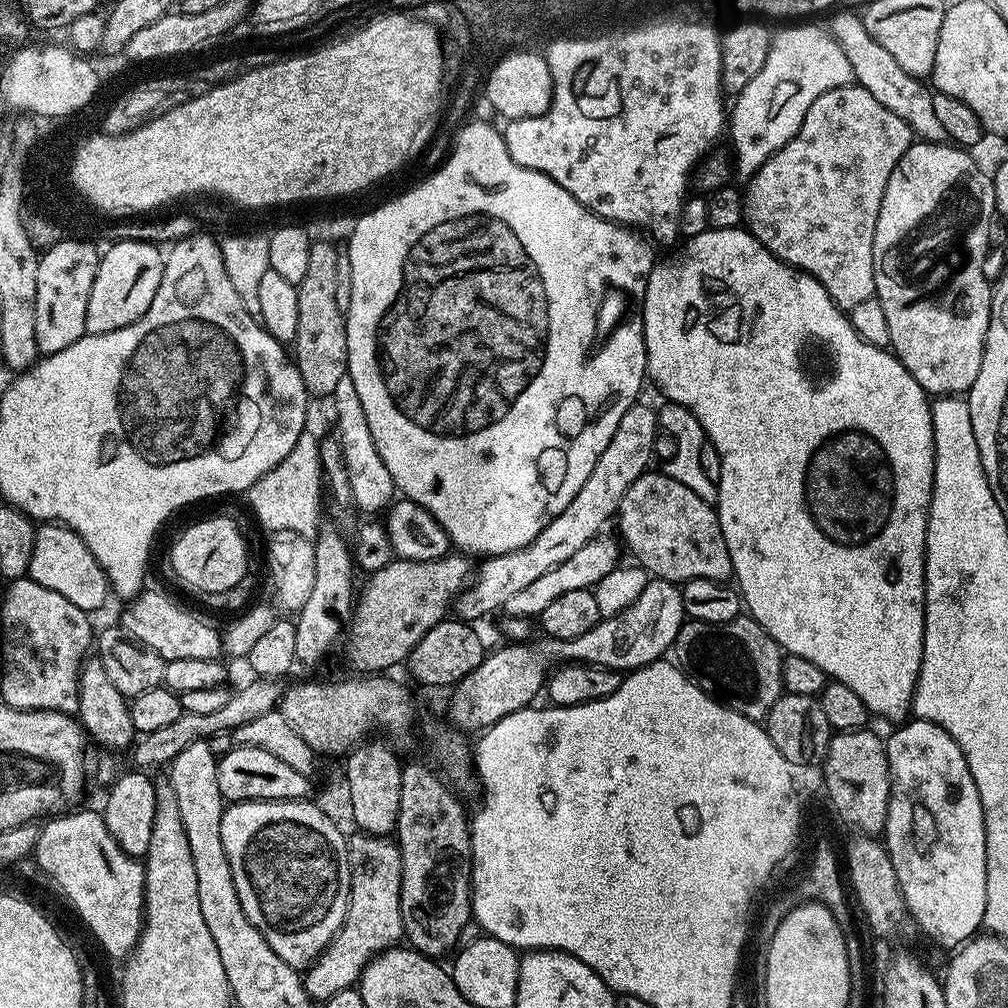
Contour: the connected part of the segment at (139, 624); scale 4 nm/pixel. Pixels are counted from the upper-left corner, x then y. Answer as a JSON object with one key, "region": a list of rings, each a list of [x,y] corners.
{"region":[[[141,591],[127,605],[128,608],[118,620],[119,627],[123,628],[138,642],[152,648],[164,661],[174,658],[206,658],[217,659],[221,655],[221,633],[214,625],[199,620],[192,612],[179,608],[164,592]]]}

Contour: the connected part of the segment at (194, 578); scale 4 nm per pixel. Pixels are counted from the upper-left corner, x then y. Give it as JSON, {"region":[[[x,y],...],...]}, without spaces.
{"region":[[[212,516],[190,525],[172,544],[172,568],[177,578],[197,588],[197,593],[230,590],[250,572],[248,548],[239,526],[228,516]]]}

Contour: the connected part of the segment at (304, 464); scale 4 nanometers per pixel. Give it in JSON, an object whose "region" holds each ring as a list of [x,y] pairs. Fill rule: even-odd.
{"region":[[[305,430],[294,442],[294,448],[274,470],[262,474],[254,486],[250,486],[246,493],[248,504],[252,507],[252,512],[256,515],[256,520],[262,527],[268,528],[269,533],[278,530],[294,530],[294,534],[302,534],[307,540],[315,541],[316,533],[322,527],[320,521],[320,492],[322,496],[322,485],[324,484],[324,471],[322,470],[322,458],[320,457],[320,440],[311,436],[311,431]]]}

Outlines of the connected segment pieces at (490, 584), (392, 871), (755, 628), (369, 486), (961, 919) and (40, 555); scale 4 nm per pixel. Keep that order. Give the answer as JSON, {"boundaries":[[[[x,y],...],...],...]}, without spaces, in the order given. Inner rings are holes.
{"boundaries":[[[[637,402],[622,414],[622,422],[618,422],[618,430],[614,430],[614,438],[598,454],[598,462],[594,462],[594,470],[590,470],[590,478],[582,482],[582,490],[574,494],[574,502],[558,514],[522,550],[514,550],[510,554],[498,554],[481,559],[478,564],[478,575],[469,583],[468,587],[456,597],[454,601],[454,612],[461,620],[477,622],[483,616],[491,612],[500,612],[526,586],[530,586],[537,578],[542,578],[550,570],[562,566],[566,558],[578,554],[586,542],[595,540],[597,536],[605,531],[608,519],[615,517],[620,510],[622,494],[630,490],[630,486],[643,472],[649,471],[654,457],[652,447],[658,435],[658,412],[655,407]],[[480,572],[480,577],[479,576]]],[[[367,834],[355,835],[347,837],[348,865],[352,875],[348,913],[336,937],[325,946],[320,957],[312,961],[306,972],[304,988],[317,1002],[328,1000],[334,994],[353,987],[372,957],[387,948],[397,947],[404,935],[400,905],[400,850],[391,839]]],[[[747,614],[735,616],[730,622],[702,622],[701,620],[685,619],[678,630],[674,645],[675,663],[684,675],[691,678],[708,696],[713,696],[717,702],[726,708],[733,708],[738,714],[757,722],[767,717],[770,706],[778,702],[784,692],[782,682],[782,649],[775,638],[768,633],[757,620]]],[[[344,376],[338,382],[338,390],[330,397],[336,403],[335,439],[342,446],[342,458],[346,462],[346,478],[350,478],[351,503],[357,504],[364,512],[380,512],[391,505],[398,489],[394,478],[390,478],[390,470],[386,470],[386,462],[382,462],[382,454],[378,454],[378,446],[374,446],[374,437],[370,434],[370,425],[366,422],[366,410],[362,410],[362,402],[358,399],[358,390],[354,390],[354,382]]],[[[912,718],[897,728],[900,729],[886,740],[892,785],[882,843],[893,862],[911,923],[916,923],[934,943],[952,950],[981,931],[986,914],[986,830],[982,802],[958,742],[942,726]]],[[[44,522],[37,527],[27,579],[38,582],[38,586],[46,586],[46,590],[54,590],[54,594],[62,594],[66,602],[74,602],[74,606],[89,614],[95,614],[110,597],[107,574],[94,554],[90,554],[86,542],[65,524]]]]}

